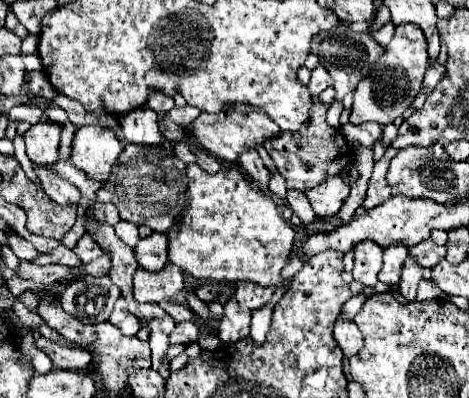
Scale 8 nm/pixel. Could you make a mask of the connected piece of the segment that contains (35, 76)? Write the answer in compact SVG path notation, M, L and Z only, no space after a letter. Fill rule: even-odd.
M38 70L38 72L28 72L28 74L26 74L26 80L28 80L28 88L30 88L32 94L38 94L38 96L42 96L42 98L46 98L46 100L52 100L52 98L58 94L58 92L50 86L50 82L48 82L46 74L42 74L42 70Z

